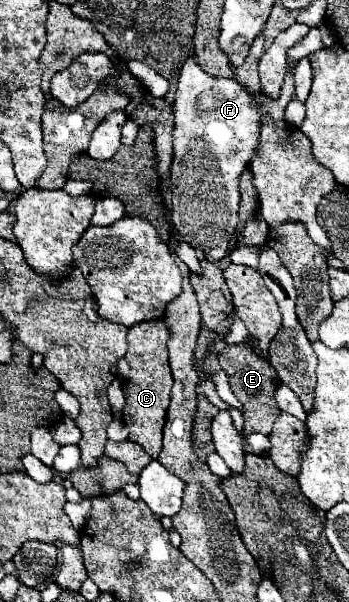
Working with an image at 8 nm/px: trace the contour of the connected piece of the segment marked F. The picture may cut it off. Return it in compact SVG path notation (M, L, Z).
M195 58L185 60L177 92L175 92L175 128L173 128L173 162L171 162L171 194L173 194L173 224L179 232L179 236L189 242L193 248L199 248L205 252L209 260L221 260L229 252L229 242L235 232L235 226L239 222L237 210L239 210L239 176L245 170L245 166L251 162L257 146L259 146L259 128L263 118L281 120L285 106L289 100L295 98L295 86L293 86L293 74L285 76L285 86L279 100L267 98L265 94L259 94L259 100L253 98L237 80L229 78L211 78L207 72L201 70L201 66L195 62Z

